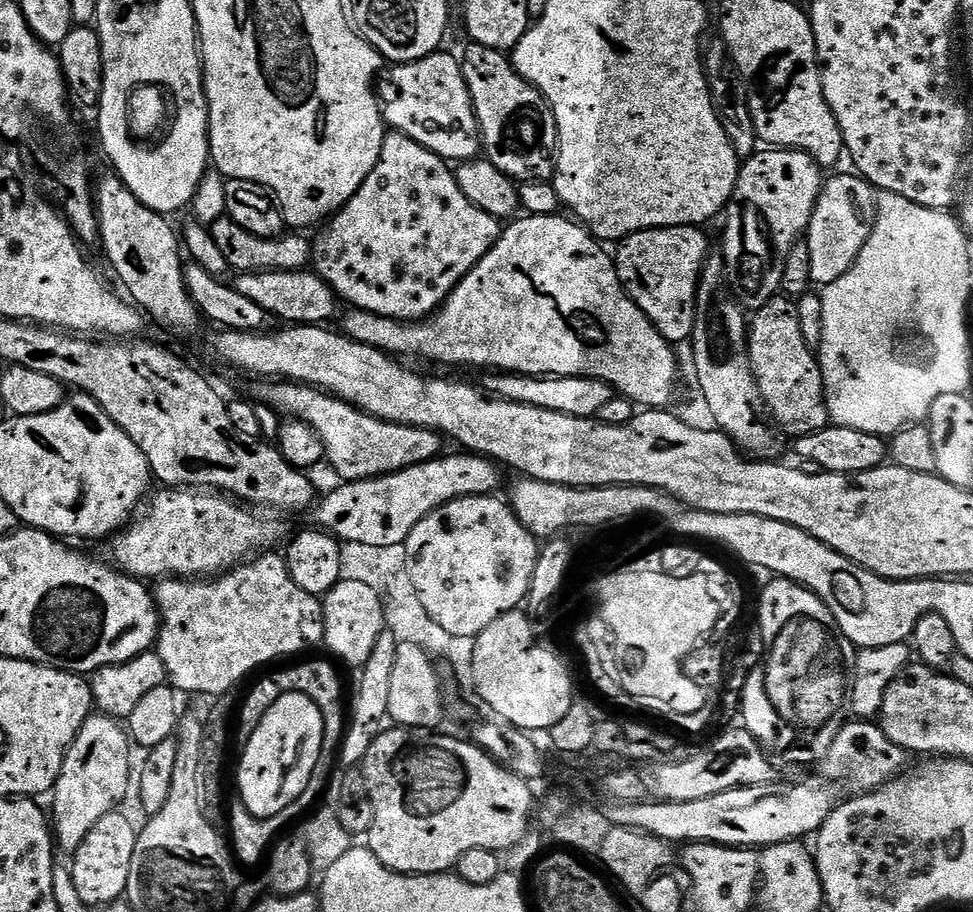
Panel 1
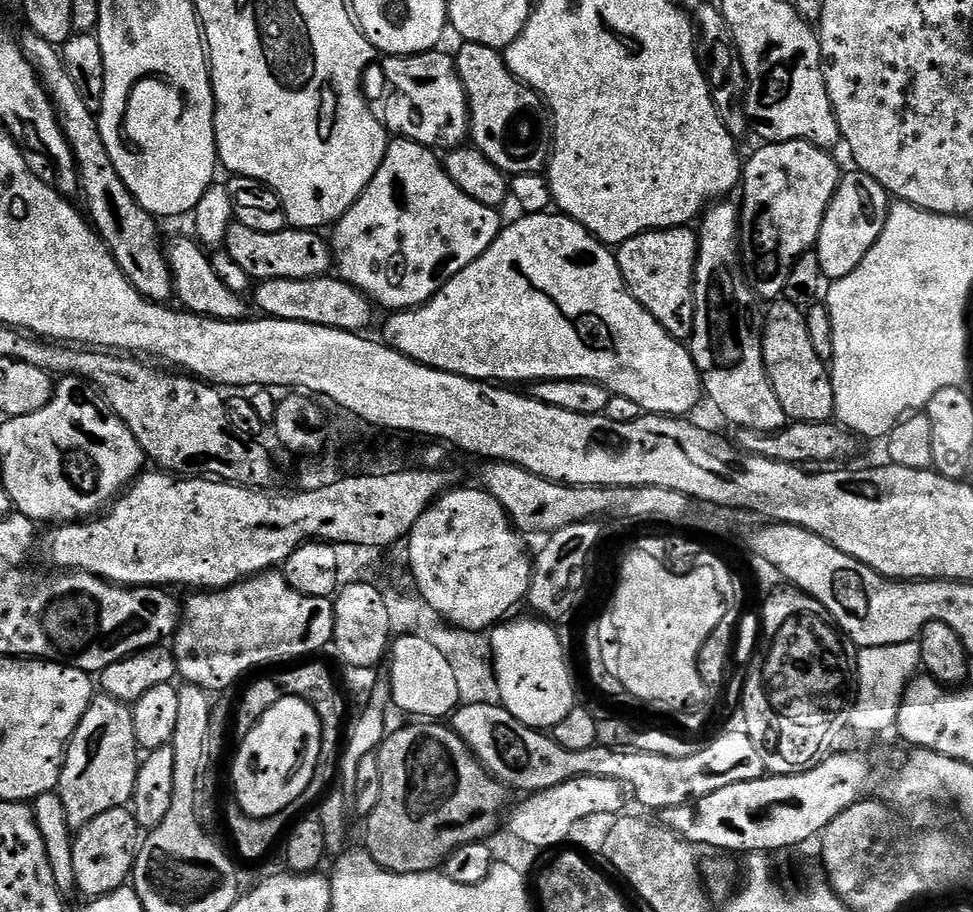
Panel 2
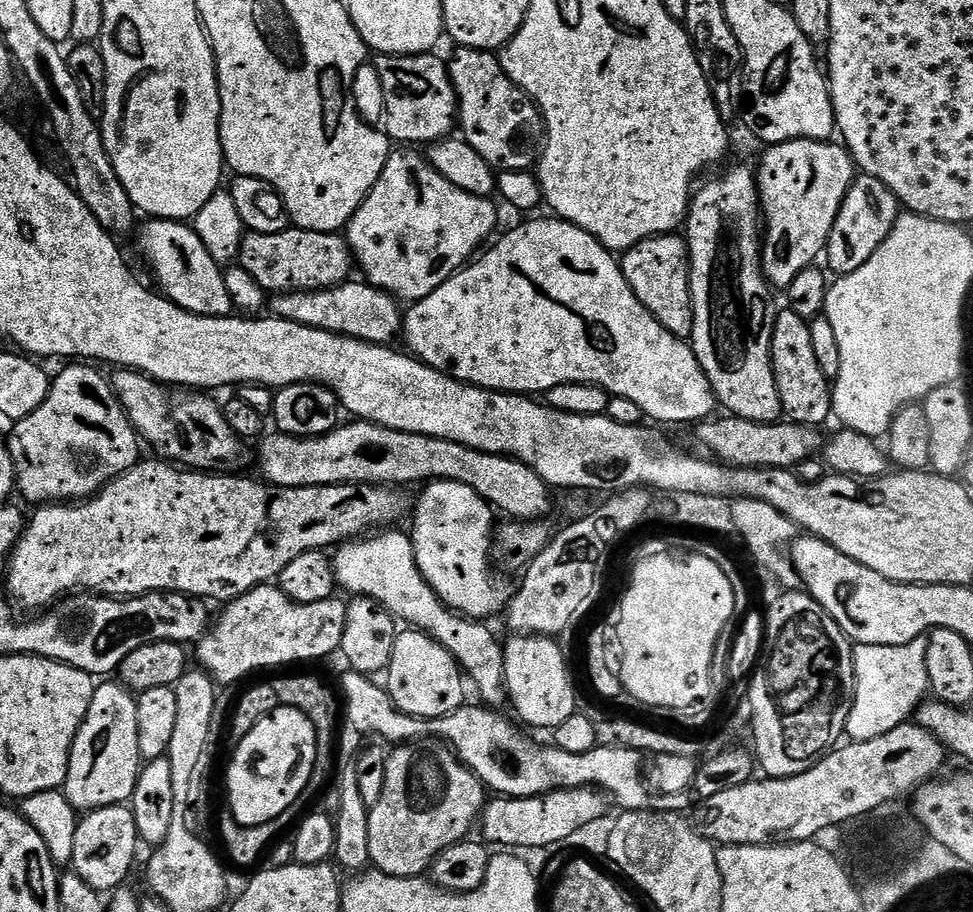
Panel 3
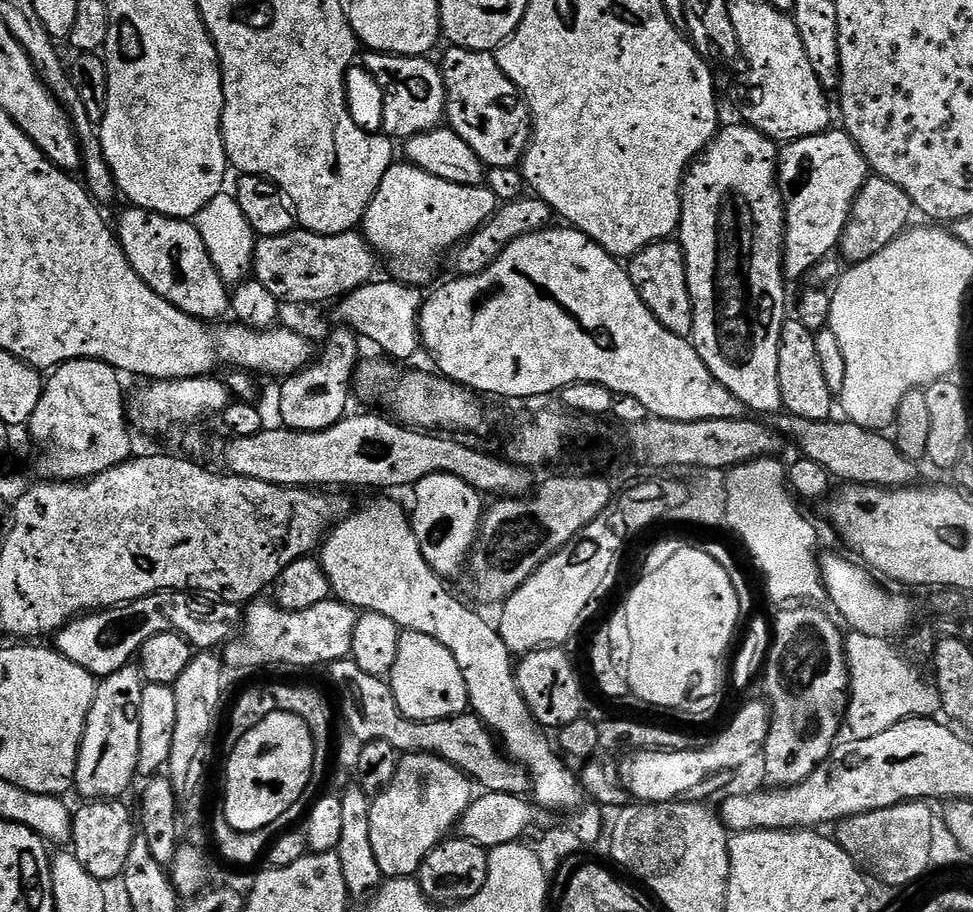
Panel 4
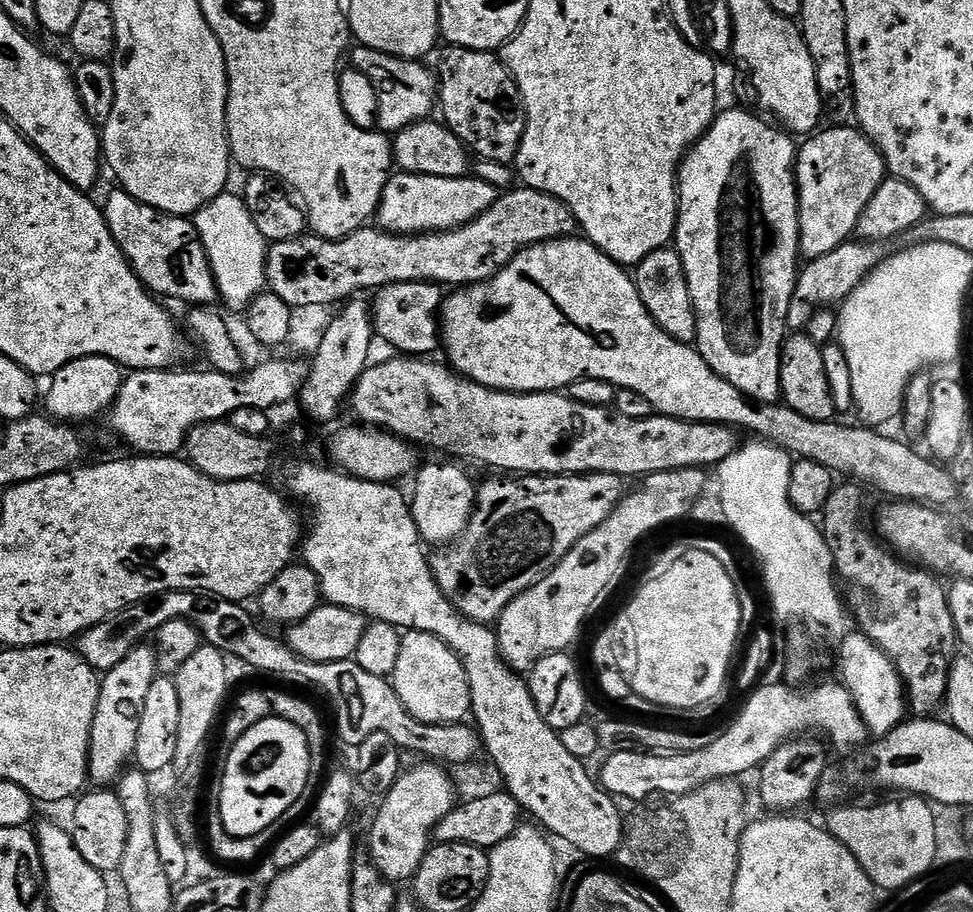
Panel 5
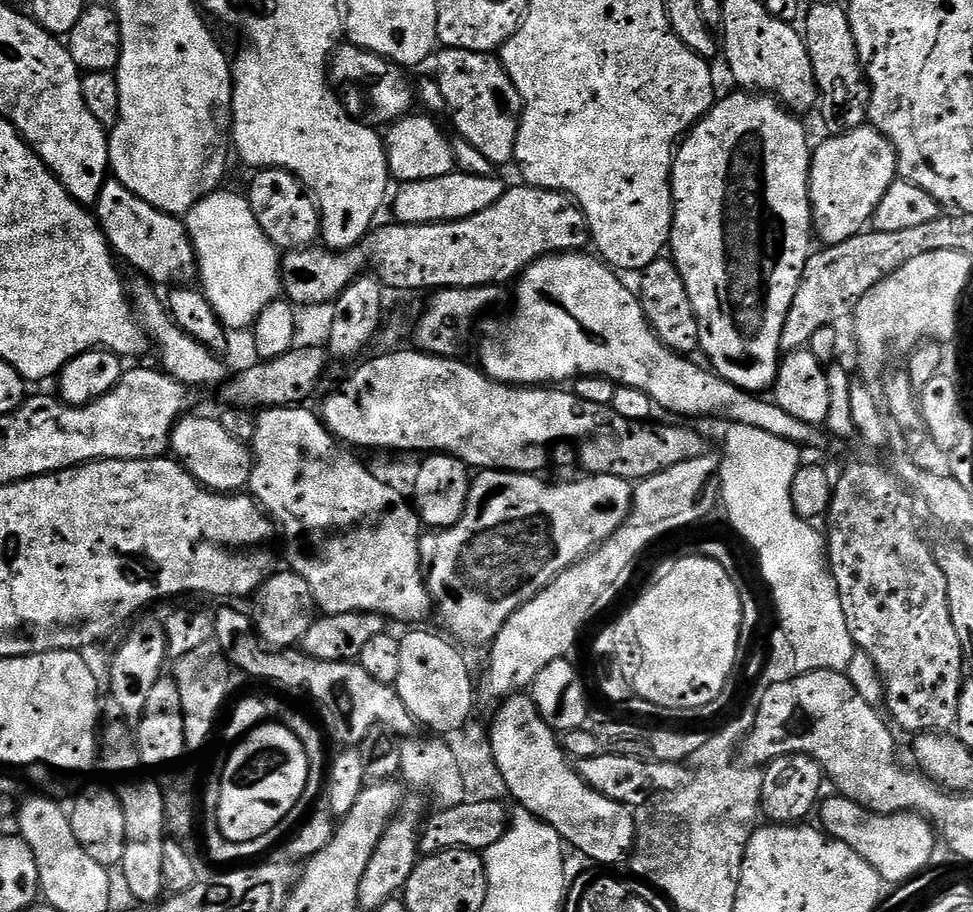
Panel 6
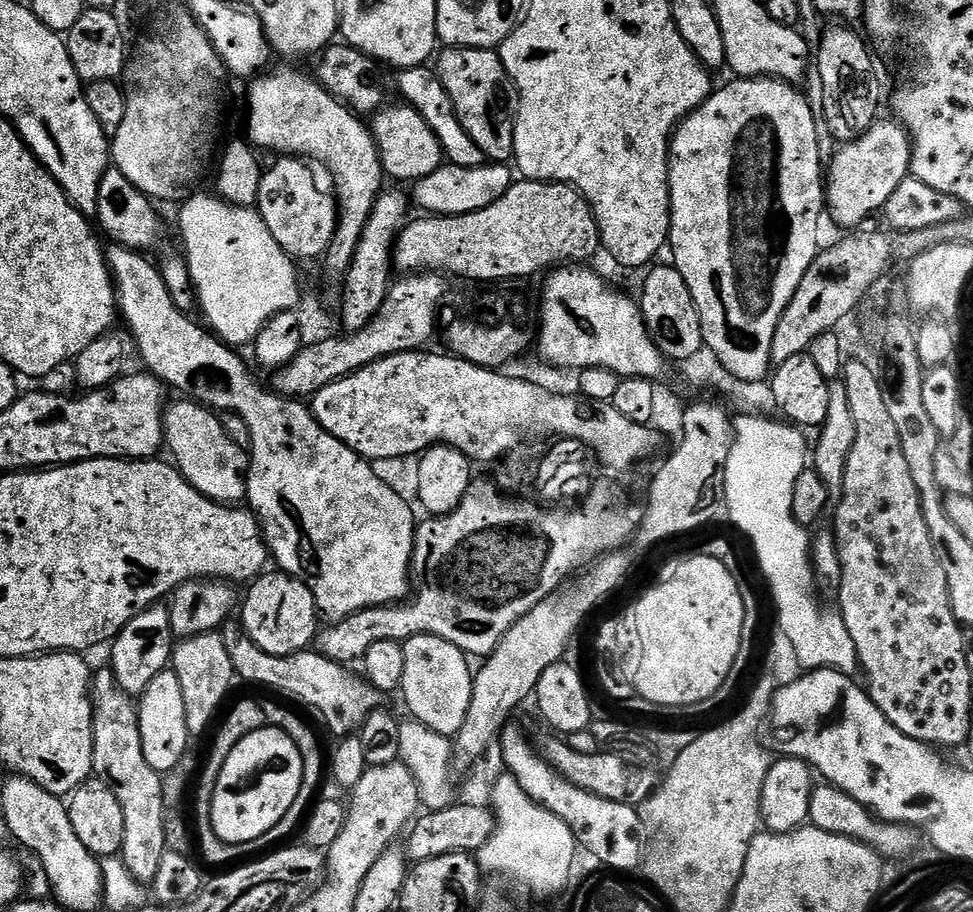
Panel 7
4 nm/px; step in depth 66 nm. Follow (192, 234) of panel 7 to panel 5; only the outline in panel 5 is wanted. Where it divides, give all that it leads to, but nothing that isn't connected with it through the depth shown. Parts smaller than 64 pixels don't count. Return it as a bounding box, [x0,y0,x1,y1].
[194,194,269,309]

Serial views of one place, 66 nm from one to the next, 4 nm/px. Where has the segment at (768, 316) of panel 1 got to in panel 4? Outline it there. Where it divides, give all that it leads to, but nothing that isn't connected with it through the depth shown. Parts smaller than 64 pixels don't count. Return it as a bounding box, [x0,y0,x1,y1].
[778,318,834,420]

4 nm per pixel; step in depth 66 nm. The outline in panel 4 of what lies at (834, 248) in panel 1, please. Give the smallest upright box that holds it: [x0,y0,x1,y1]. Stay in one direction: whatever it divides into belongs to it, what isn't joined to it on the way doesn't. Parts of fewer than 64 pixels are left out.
[838,175,914,265]

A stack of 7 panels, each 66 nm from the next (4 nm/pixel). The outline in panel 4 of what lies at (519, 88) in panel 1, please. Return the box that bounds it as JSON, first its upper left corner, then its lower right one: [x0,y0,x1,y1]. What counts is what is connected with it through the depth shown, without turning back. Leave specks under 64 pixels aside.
[442,46,532,169]

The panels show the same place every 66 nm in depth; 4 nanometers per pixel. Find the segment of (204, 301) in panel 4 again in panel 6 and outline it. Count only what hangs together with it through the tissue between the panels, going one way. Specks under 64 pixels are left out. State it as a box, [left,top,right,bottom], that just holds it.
[94,178,197,286]

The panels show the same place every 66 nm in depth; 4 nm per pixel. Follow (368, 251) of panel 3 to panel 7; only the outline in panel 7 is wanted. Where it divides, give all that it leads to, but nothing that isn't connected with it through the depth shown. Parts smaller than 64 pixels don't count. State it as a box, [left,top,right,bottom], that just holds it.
[414,162,514,216]

